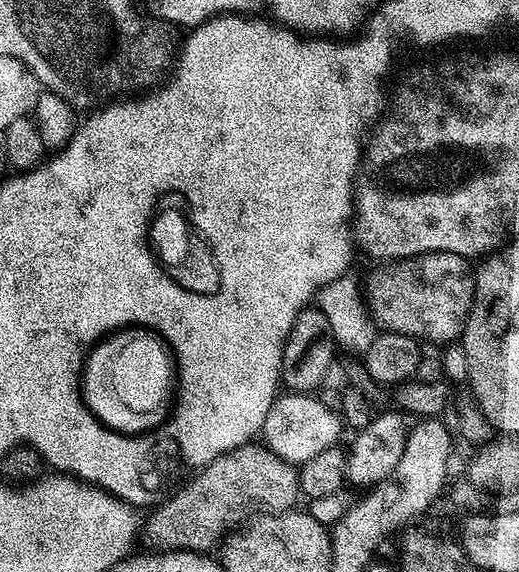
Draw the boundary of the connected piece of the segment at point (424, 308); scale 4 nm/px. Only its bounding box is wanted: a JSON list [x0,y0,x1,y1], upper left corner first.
[370,252,476,344]

